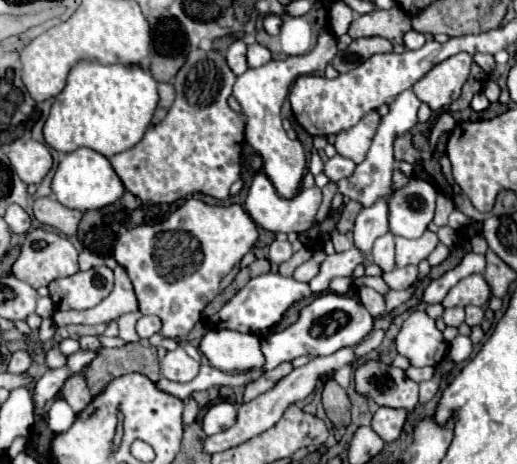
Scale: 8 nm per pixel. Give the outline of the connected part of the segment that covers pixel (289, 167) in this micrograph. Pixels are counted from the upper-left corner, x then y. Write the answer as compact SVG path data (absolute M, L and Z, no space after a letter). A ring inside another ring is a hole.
M322 30L312 52L304 56L290 56L286 60L272 60L260 68L248 68L244 74L238 76L234 84L234 98L242 106L242 112L246 114L246 138L250 146L256 152L260 152L268 178L272 180L278 194L284 198L294 198L298 194L306 170L306 154L300 140L290 140L286 136L280 108L290 92L290 86L298 76L324 72L324 68L332 62L334 56L336 56L336 38L330 32Z

